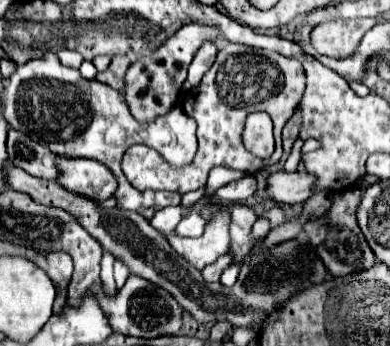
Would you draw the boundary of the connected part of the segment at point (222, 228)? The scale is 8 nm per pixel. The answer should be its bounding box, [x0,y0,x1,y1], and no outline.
[167,211,231,269]

